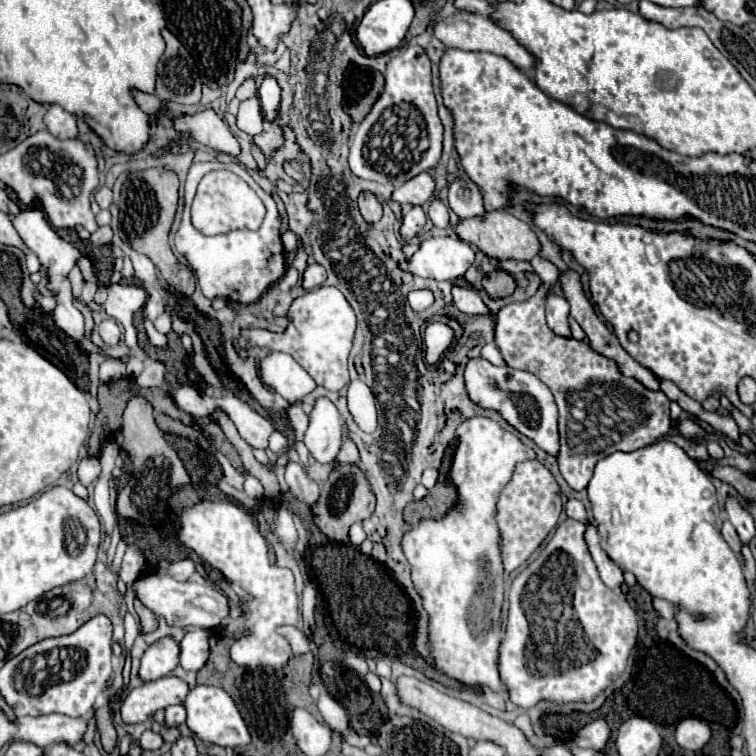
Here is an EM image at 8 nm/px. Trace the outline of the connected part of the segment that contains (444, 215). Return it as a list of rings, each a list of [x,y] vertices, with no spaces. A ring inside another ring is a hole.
[[[439,199],[431,201],[427,215],[429,215],[429,219],[433,221],[435,227],[447,227],[449,225],[449,209]]]

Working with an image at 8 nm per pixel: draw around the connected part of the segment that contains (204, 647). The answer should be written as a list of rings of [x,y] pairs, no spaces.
[[[191,629],[181,641],[181,667],[185,671],[199,671],[209,659],[209,639],[203,629]]]

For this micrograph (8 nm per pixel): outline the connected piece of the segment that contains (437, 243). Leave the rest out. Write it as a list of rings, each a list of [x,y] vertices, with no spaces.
[[[431,237],[409,261],[401,263],[401,269],[437,281],[455,281],[465,275],[471,263],[475,263],[475,251],[467,243],[457,237]]]

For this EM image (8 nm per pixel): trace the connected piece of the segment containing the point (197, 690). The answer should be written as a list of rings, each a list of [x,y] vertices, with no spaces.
[[[197,685],[191,689],[191,693],[185,699],[185,709],[187,709],[187,727],[191,735],[197,739],[209,743],[209,745],[219,745],[219,747],[245,747],[251,743],[249,729],[237,711],[233,699],[229,693],[225,693],[219,687],[209,687],[209,685]]]

